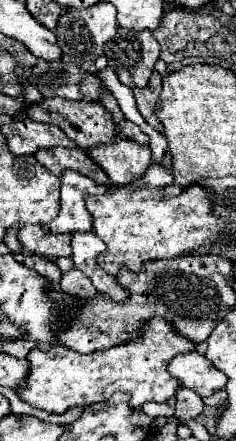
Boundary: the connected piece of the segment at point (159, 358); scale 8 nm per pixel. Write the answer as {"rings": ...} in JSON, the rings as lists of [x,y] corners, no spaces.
{"rings":[[[163,318],[143,322],[135,340],[91,354],[79,354],[63,344],[55,344],[49,352],[33,348],[27,356],[29,374],[17,388],[17,396],[33,408],[49,414],[63,414],[75,404],[89,406],[109,400],[117,390],[125,390],[129,394],[133,408],[145,402],[165,402],[179,388],[179,382],[167,372],[169,358],[189,350],[195,350],[195,344],[181,338]]]}

